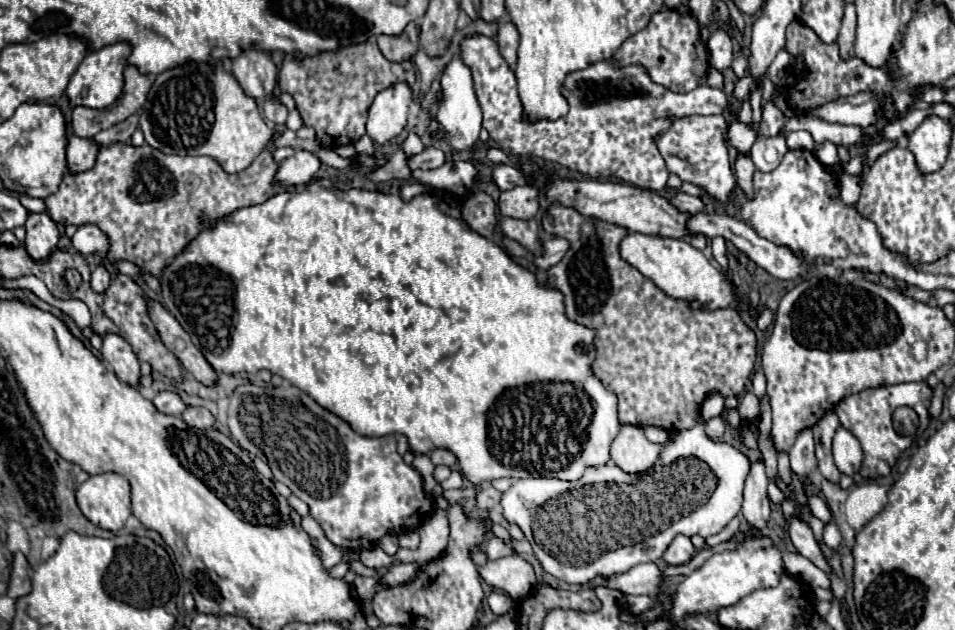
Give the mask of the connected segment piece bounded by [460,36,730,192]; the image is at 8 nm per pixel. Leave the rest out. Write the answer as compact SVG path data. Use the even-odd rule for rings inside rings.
M470 36L462 42L460 54L474 76L474 90L484 112L482 126L502 150L514 156L536 156L540 160L558 162L590 178L614 178L654 192L664 190L670 178L654 138L668 130L672 118L724 114L730 104L722 90L698 86L692 92L674 94L654 84L642 66L616 68L606 60L568 74L562 88L562 94L570 102L570 112L566 116L554 122L526 122L522 118L522 102L516 92L514 72L500 56L496 42L486 36Z

